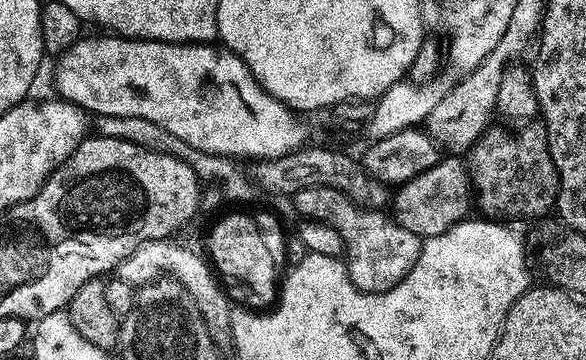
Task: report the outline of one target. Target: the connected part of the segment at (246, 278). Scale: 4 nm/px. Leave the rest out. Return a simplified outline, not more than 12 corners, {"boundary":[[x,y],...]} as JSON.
{"boundary":[[253,218],[213,227],[206,253],[221,278],[271,306],[278,267]]}

